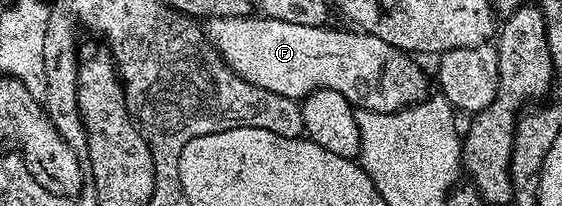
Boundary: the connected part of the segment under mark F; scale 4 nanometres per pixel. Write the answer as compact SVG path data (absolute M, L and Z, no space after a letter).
M265 17L207 18L204 39L215 47L217 58L235 65L239 78L301 101L313 91L332 89L363 111L402 111L427 98L432 83L426 80L413 54L367 35L361 29L337 31L331 25L292 25L292 21Z

